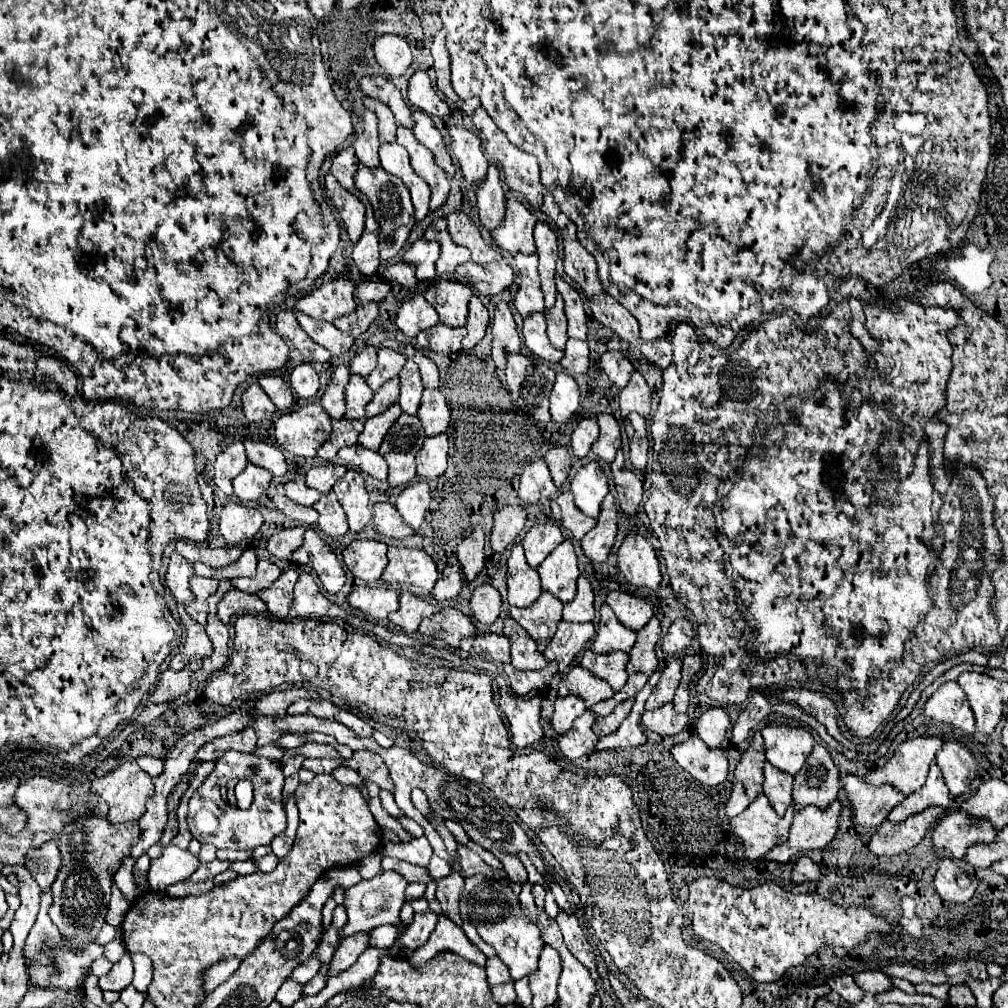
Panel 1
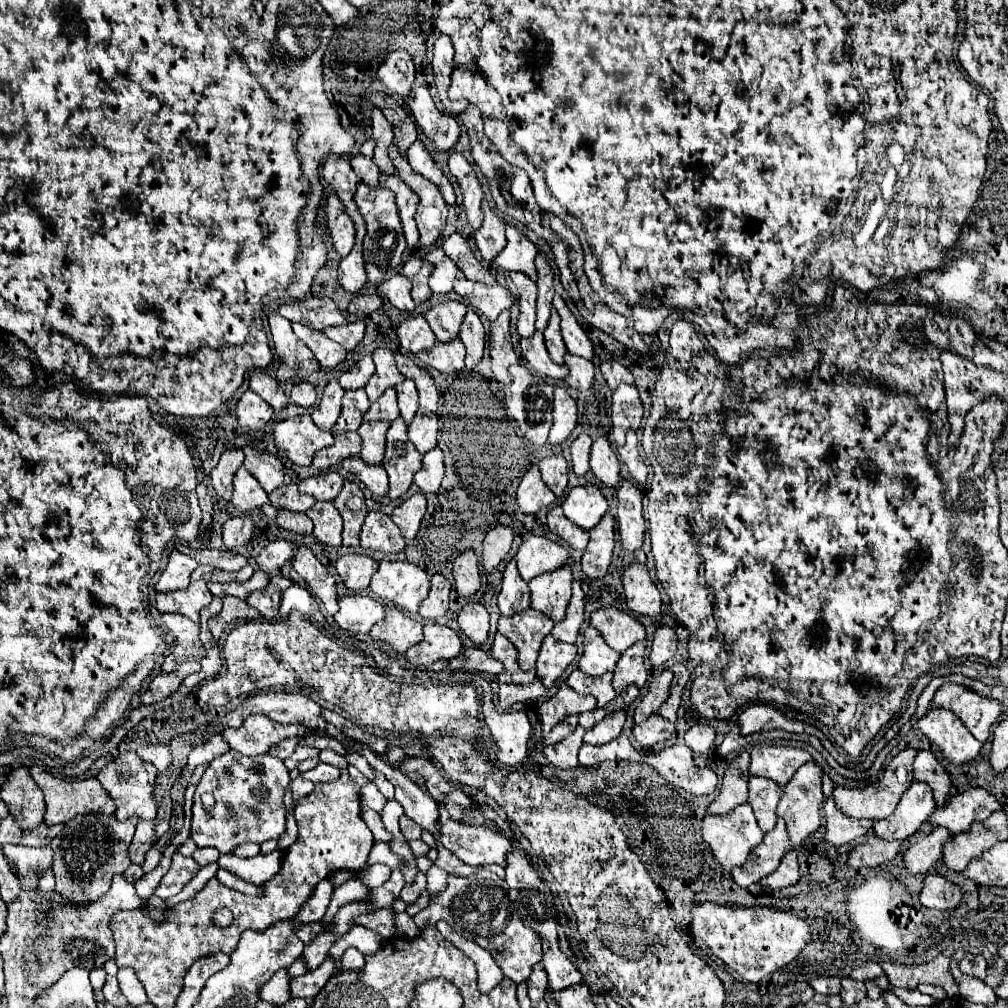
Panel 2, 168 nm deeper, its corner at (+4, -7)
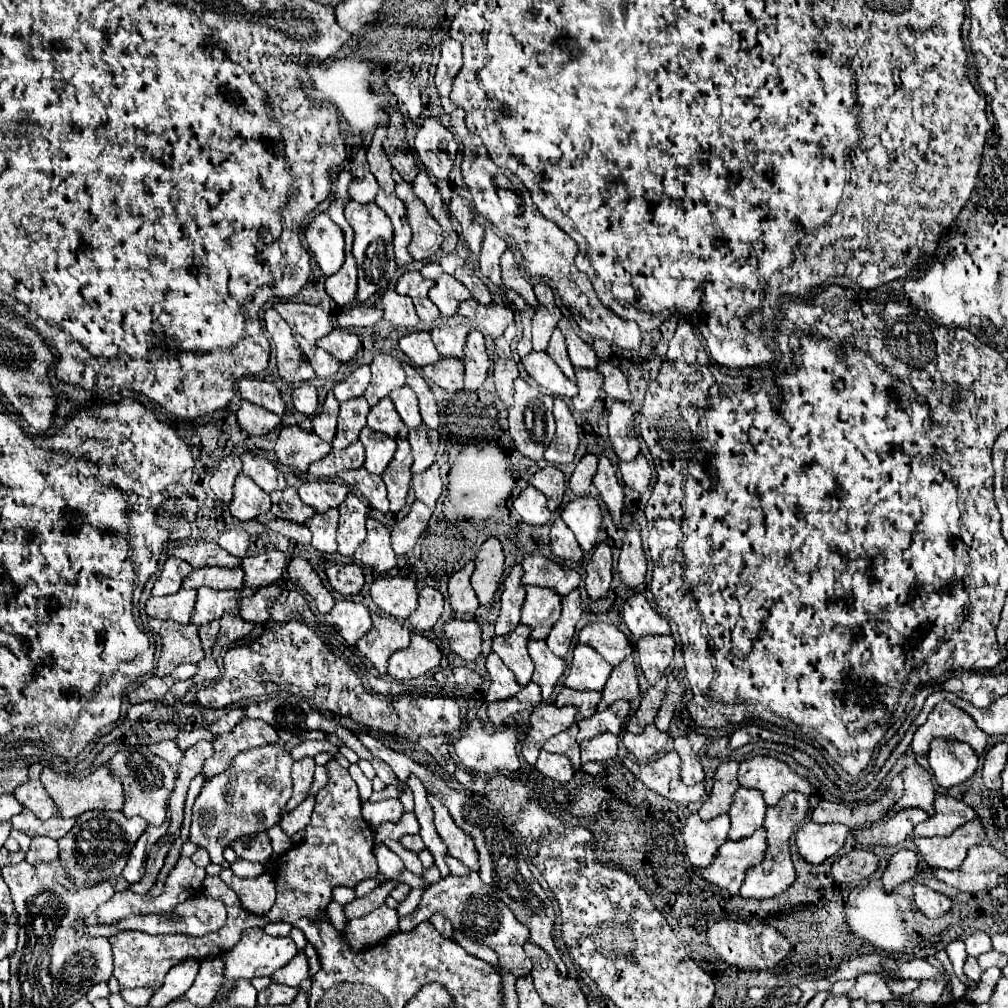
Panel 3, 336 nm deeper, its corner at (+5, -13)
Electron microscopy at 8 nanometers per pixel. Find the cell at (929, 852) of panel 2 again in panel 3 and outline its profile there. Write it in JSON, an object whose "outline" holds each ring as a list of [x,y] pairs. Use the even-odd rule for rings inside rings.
{"outline":[[[902,848],[888,860],[888,866],[882,874],[884,888],[892,890],[902,882],[912,880],[916,876],[916,872],[918,872],[918,854],[912,852],[912,850]]]}

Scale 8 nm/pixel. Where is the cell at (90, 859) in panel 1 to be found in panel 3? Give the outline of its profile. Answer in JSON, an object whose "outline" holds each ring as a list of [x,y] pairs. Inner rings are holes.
{"outline":[[[94,810],[76,818],[74,828],[58,840],[60,862],[76,886],[90,886],[106,880],[106,872],[116,872],[120,876],[126,866],[130,848],[136,844],[138,836],[146,830],[146,820],[134,816],[126,818],[122,812]]]}

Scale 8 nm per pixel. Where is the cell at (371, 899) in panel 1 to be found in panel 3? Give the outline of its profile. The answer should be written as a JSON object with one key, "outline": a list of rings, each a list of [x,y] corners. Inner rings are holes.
{"outline":[[[298,952],[294,956],[294,960],[290,960],[290,964],[286,968],[282,968],[282,972],[276,972],[272,976],[274,982],[286,984],[286,986],[300,986],[304,980],[310,980],[310,972],[308,972],[308,960],[302,952]]]}

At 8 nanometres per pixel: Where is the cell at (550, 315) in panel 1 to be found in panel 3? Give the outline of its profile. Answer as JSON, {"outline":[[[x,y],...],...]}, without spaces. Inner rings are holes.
{"outline":[[[554,328],[554,332],[552,332],[552,338],[550,338],[548,348],[546,348],[546,354],[556,362],[556,366],[564,372],[566,378],[576,382],[574,366],[570,364],[570,358],[568,358],[568,352],[566,352],[566,342],[562,340],[562,332],[558,328]]]}

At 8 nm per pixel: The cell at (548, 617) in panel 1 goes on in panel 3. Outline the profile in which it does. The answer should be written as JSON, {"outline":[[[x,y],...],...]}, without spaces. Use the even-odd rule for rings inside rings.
{"outline":[[[518,624],[512,632],[506,636],[494,636],[492,642],[492,652],[496,652],[502,662],[516,674],[518,684],[526,686],[532,678],[534,672],[534,662],[530,660],[528,654],[528,642],[532,640],[532,632],[526,624]]]}

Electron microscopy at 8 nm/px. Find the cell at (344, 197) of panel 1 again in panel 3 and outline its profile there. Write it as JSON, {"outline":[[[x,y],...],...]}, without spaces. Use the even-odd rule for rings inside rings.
{"outline":[[[328,212],[314,216],[314,220],[306,228],[306,240],[320,270],[326,276],[340,270],[340,266],[344,264],[344,234],[330,220]]]}

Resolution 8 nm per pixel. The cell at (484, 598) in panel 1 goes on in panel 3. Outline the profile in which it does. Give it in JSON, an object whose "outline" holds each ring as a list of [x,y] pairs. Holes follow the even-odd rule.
{"outline":[[[452,620],[444,626],[444,634],[448,636],[452,650],[466,662],[480,656],[482,630],[476,620]]]}

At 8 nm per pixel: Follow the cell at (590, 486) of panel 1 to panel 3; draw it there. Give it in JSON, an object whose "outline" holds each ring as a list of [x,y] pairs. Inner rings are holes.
{"outline":[[[580,496],[562,508],[562,520],[574,532],[584,552],[590,552],[602,530],[602,512],[592,496]]]}

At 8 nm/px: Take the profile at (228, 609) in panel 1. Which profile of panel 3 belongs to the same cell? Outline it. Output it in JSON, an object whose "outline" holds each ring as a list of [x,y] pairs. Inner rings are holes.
{"outline":[[[224,614],[220,618],[220,624],[222,624],[222,628],[220,628],[218,640],[214,642],[214,658],[218,658],[224,648],[228,648],[234,642],[238,642],[240,638],[248,636],[252,632],[252,628],[254,628],[252,622],[242,620],[240,616],[234,616],[234,614]]]}

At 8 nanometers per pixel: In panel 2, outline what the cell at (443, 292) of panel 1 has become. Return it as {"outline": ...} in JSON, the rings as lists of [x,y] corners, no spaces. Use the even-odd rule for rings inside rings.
{"outline":[[[449,300],[427,310],[425,318],[439,342],[451,342],[459,336],[459,328],[465,318],[465,312],[467,312],[467,306],[463,306],[461,302]]]}

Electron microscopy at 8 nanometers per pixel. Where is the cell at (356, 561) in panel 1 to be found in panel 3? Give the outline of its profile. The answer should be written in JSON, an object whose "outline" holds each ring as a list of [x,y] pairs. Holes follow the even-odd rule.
{"outline":[[[334,564],[326,570],[330,586],[342,596],[354,596],[364,586],[364,570],[360,564]]]}

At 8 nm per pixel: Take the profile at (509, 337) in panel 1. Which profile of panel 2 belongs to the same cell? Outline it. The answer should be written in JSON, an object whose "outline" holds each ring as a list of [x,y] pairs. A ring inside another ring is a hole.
{"outline":[[[503,312],[495,322],[491,322],[491,334],[489,334],[489,348],[491,348],[491,360],[493,360],[493,374],[499,382],[509,384],[511,374],[509,366],[518,363],[518,356],[511,344],[511,332],[509,332],[509,312]]]}

